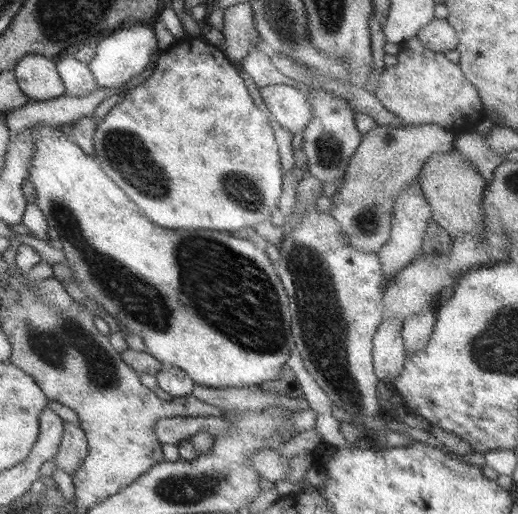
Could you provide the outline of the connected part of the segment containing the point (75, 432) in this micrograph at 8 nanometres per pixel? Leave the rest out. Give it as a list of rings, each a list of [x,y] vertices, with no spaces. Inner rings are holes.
[[[64,421],[63,437],[58,452],[52,460],[55,465],[65,471],[65,475],[73,477],[74,471],[86,458],[88,441],[81,427]]]

